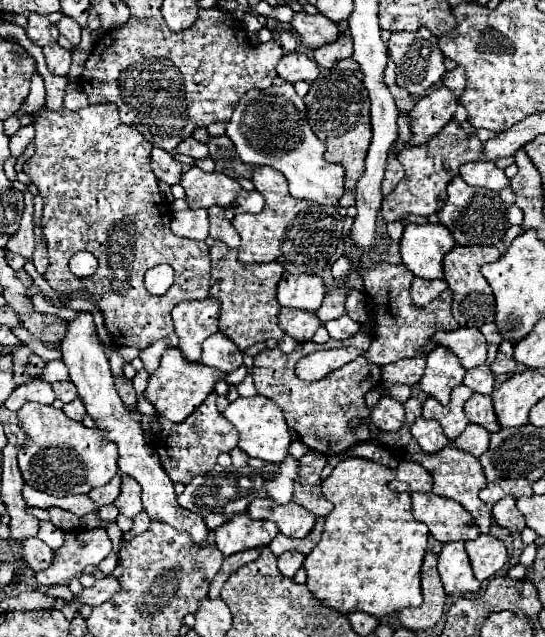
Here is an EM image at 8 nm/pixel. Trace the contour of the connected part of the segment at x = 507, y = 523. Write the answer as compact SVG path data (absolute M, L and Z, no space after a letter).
M505 497L499 503L495 503L493 505L493 517L495 517L497 525L509 529L511 533L515 533L515 531L521 533L525 529L525 517L515 507L515 499L513 497Z

